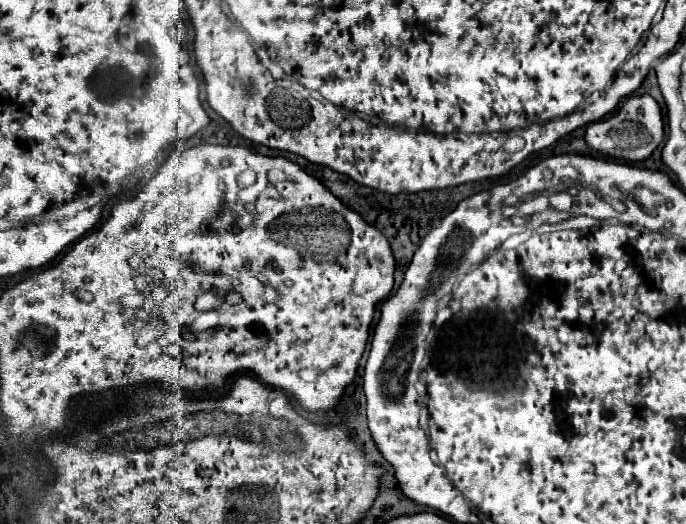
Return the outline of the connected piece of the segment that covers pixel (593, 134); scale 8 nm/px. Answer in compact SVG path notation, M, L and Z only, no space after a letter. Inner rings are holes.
M632 95L620 103L620 107L606 119L592 123L586 129L586 143L592 151L604 153L614 159L644 161L652 155L664 137L664 123L658 103L650 95Z

